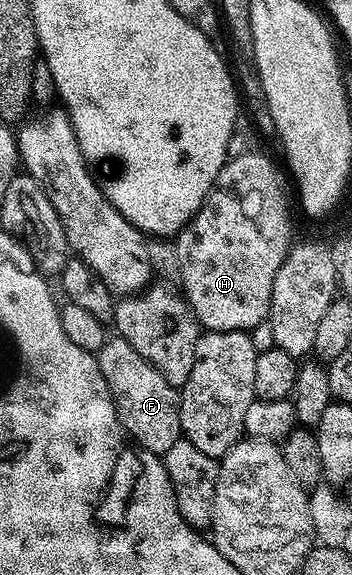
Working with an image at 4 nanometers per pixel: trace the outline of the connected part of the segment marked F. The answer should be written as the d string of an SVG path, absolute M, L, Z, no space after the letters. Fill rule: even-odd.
M110 337L102 345L102 349L95 352L98 365L106 377L108 386L112 388L112 398L124 420L124 427L129 436L146 451L153 451L156 455L164 456L174 445L174 441L182 438L180 426L180 391L162 377L158 369L142 353L134 349L125 339Z

